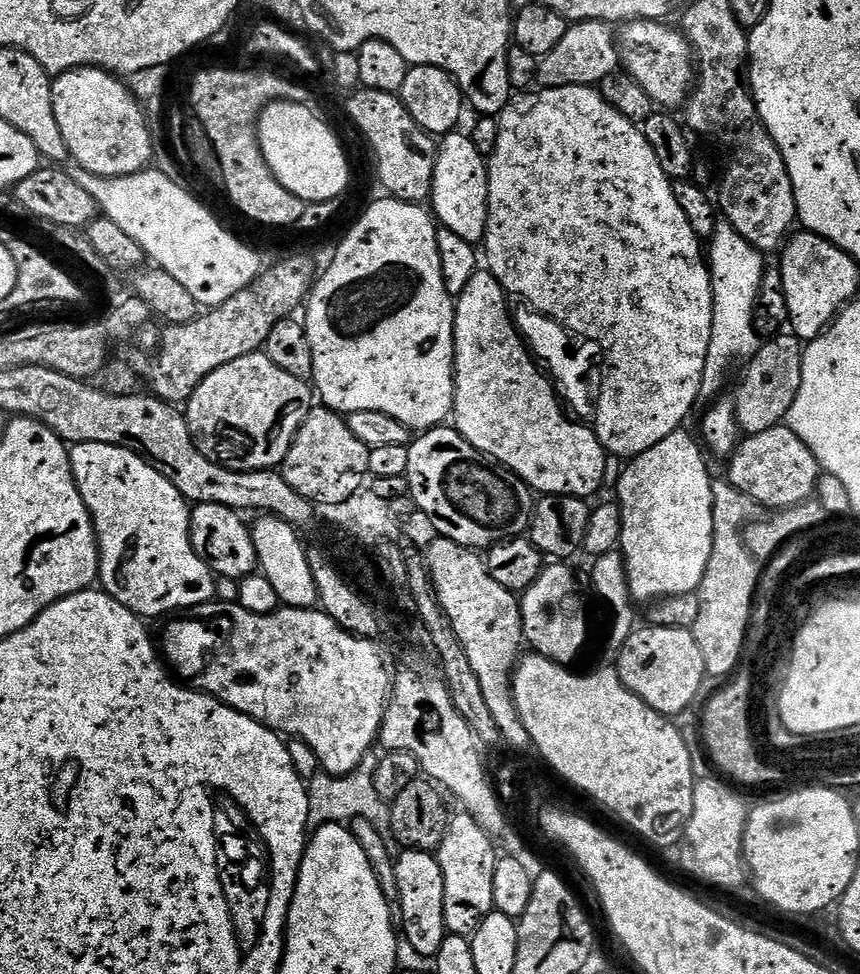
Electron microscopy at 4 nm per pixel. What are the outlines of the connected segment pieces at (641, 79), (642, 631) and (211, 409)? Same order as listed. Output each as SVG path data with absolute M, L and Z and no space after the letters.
M629 20L619 29L618 43L623 71L629 72L650 94L653 105L676 110L687 101L694 87L694 53L683 31L675 32L668 26L658 20Z
M637 627L626 638L614 667L625 688L660 715L674 718L682 710L695 705L696 695L706 681L702 650L686 628Z
M259 351L234 358L234 362L218 366L214 374L206 374L186 402L186 419L198 450L210 458L210 462L231 468L234 472L263 472L279 469L283 465L302 422L306 422L313 406L314 392L309 381L286 374L286 370L274 366L274 362L270 362L263 351Z

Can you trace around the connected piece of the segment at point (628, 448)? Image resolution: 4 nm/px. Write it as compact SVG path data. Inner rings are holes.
M583 84L558 86L554 91L551 88L525 91L504 107L504 111L499 113L498 123L498 142L491 156L487 157L488 225L482 241L482 252L484 248L488 255L487 271L498 278L509 297L521 296L528 303L515 305L514 323L535 359L548 363L547 371L562 389L566 404L568 399L567 407L573 413L576 411L575 415L581 421L591 425L605 452L613 457L641 456L650 450L650 446L658 446L662 438L670 438L670 434L681 431L685 427L684 419L700 400L702 374L706 370L712 337L712 273L706 263L701 237L694 234L694 226L690 226L682 206L678 206L678 198L674 198L672 189L673 181L668 179L662 166L658 166L658 158L654 158L654 150L650 150L650 142L646 142L643 131L614 110L614 106L610 106L595 87ZM563 327L572 332L582 332L584 336L571 336Z

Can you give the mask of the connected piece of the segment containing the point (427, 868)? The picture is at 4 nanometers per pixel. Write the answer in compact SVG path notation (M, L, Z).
M404 850L395 857L399 904L402 908L402 936L420 956L434 958L442 950L444 937L449 935L444 917L444 883L442 870L430 852Z

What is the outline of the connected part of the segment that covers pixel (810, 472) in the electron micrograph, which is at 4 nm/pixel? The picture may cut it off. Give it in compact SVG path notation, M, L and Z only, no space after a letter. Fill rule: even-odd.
M784 424L762 430L762 434L744 436L727 461L726 472L727 468L728 483L754 498L754 502L778 509L793 508L796 504L813 499L822 475L820 463L814 458L810 446L806 446L806 442L802 442L793 429Z

